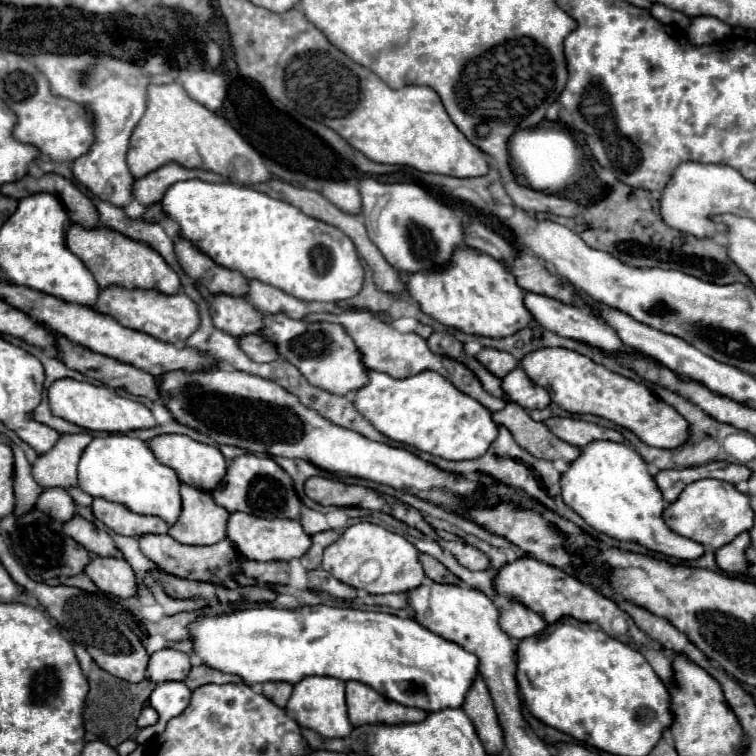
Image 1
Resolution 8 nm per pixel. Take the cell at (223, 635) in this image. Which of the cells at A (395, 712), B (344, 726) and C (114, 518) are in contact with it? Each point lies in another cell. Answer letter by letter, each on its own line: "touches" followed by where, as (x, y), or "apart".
A: touches (386, 696)
B: touches (320, 675)
C: apart

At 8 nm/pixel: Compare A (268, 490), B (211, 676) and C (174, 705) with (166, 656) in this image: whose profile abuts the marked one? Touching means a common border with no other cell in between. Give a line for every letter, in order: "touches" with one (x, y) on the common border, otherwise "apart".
A: apart
B: touches (189, 673)
C: touches (171, 680)

